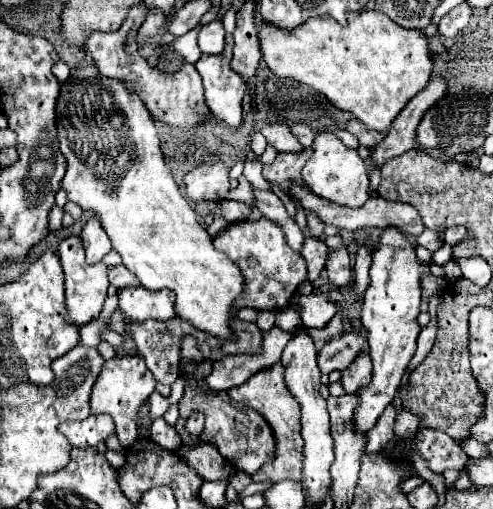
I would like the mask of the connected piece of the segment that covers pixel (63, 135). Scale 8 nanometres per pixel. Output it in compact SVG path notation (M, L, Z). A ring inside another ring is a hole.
M94 66L74 68L60 90L56 124L60 150L68 162L62 178L62 188L66 190L68 200L76 202L82 210L92 208L100 216L114 250L122 256L122 264L138 276L146 290L170 288L176 294L176 318L190 322L194 328L210 336L226 340L234 338L234 330L230 328L234 314L230 308L236 296L242 294L242 272L224 252L218 252L212 246L212 236L206 232L206 226L200 222L192 204L182 196L180 186L174 182L172 172L164 162L160 140L144 102L122 82L100 76Z

